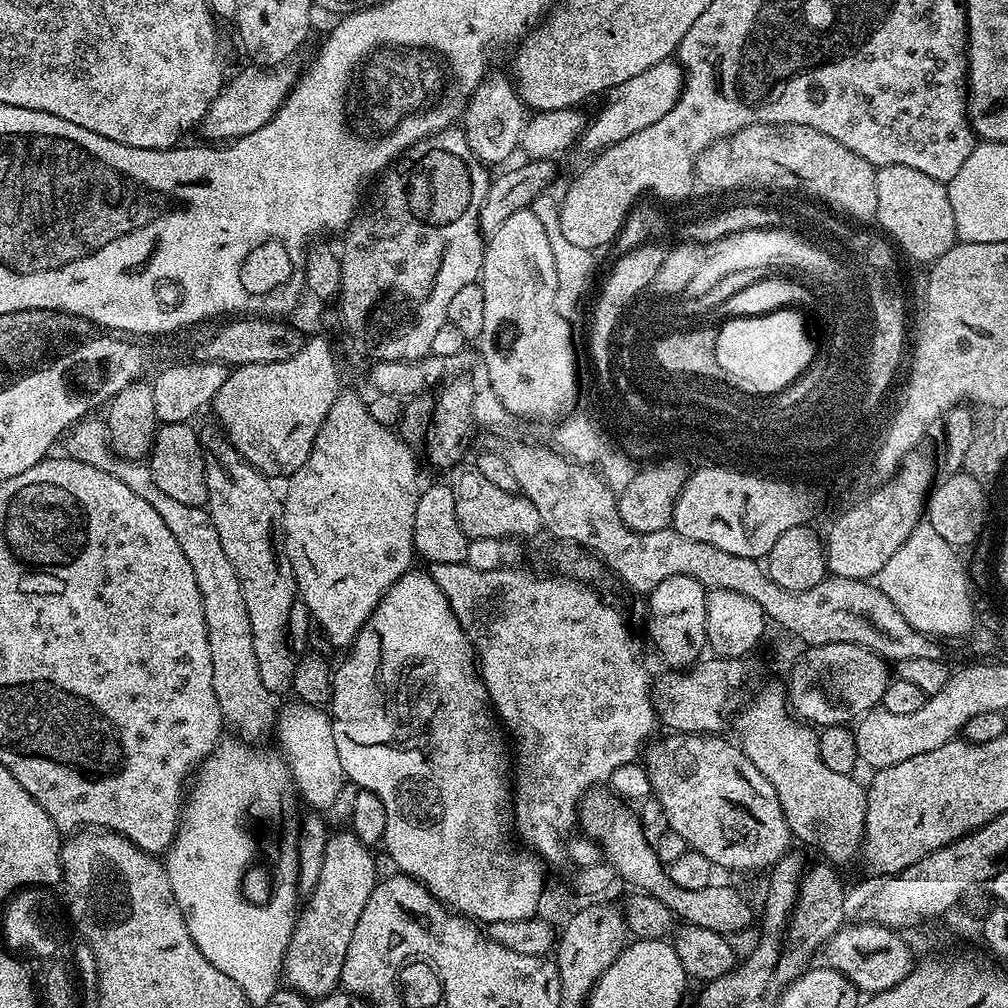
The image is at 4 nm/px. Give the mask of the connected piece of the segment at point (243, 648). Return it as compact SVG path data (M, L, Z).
M85 418L72 425L63 437L62 445L67 459L86 462L114 478L118 482L126 482L134 494L146 498L154 510L170 526L170 534L178 538L178 546L182 546L182 554L190 558L190 566L194 566L194 578L198 582L198 590L202 594L202 610L206 618L206 630L210 642L210 662L214 665L214 694L218 697L220 715L233 728L235 735L249 746L259 745L264 735L271 733L278 719L278 704L272 693L262 686L262 677L258 671L258 661L254 658L254 642L250 630L250 614L246 614L246 598L242 598L242 586L238 582L238 574L234 574L234 566L230 566L230 558L226 558L226 550L222 550L222 542L218 538L218 530L214 530L214 522L210 518L207 507L186 506L170 498L163 490L158 490L158 482L154 482L154 474L148 469L143 459L128 460L117 454L109 443L109 430L103 419Z

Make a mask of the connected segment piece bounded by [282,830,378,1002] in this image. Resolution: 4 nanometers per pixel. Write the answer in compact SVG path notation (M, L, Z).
M350 830L333 831L326 842L318 884L303 901L292 926L292 937L286 946L282 980L289 989L315 1002L341 987L340 975L346 962L346 950L350 950L350 938L354 938L354 926L358 926L358 918L362 918L362 910L366 910L366 902L370 902L370 894L377 883L373 849L362 843Z

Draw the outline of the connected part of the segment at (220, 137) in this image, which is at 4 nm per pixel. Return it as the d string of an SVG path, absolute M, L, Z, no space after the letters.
M248 66L245 72L240 72L232 81L225 83L221 87L220 95L212 99L212 105L208 107L202 121L202 129L209 136L212 142L231 142L240 139L246 134L254 134L254 130L262 130L266 122L270 122L276 116L276 112L284 104L288 93L292 90L292 85L296 83L298 76L294 71L291 72L288 66L279 67L257 67Z

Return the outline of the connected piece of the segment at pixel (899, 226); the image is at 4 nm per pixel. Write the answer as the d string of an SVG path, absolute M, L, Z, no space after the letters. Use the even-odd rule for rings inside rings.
M882 166L876 169L878 210L876 220L885 228L891 243L912 262L933 261L958 243L954 210L950 210L948 189L941 181L910 166Z

